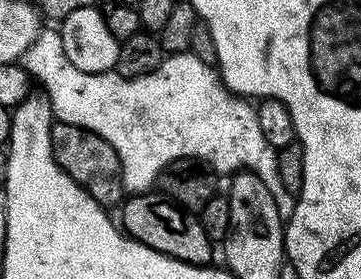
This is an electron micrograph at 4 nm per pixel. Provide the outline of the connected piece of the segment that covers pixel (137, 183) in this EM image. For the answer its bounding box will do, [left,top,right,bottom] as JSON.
[20,28,295,220]

